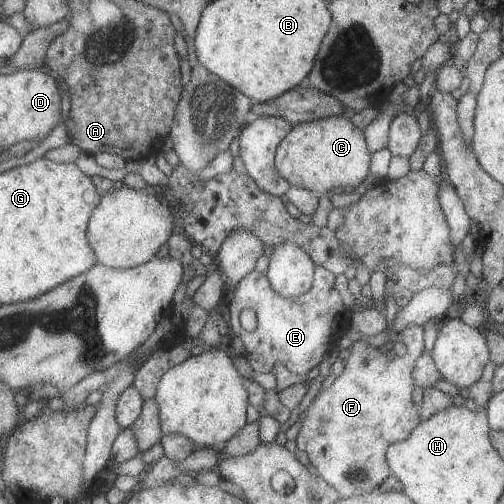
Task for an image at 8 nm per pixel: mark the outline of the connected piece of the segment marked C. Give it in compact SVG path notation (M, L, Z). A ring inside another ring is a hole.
M351 114L328 116L293 126L276 150L278 174L291 186L298 186L319 196L331 195L336 188L359 188L370 184L371 155L364 130L356 127Z

